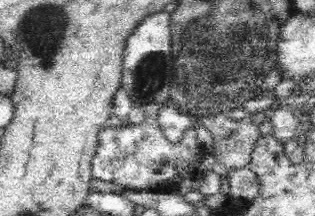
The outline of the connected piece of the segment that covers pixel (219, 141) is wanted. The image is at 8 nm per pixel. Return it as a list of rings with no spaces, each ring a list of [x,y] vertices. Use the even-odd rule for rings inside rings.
[[[252,114],[242,120],[231,120],[227,116],[202,119],[204,127],[213,136],[212,153],[228,176],[228,169],[246,167],[251,152],[262,136],[259,125],[252,122]]]

